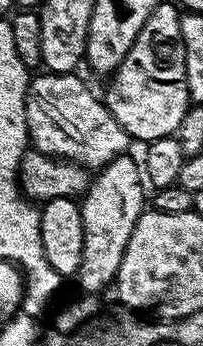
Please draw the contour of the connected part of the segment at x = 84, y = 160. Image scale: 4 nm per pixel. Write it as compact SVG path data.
M42 71L29 81L29 89L25 95L25 121L29 131L29 139L36 151L57 156L61 160L71 160L74 164L84 164L90 170L100 170L116 158L130 151L131 137L123 126L113 117L112 110L80 80L80 75L72 72Z

